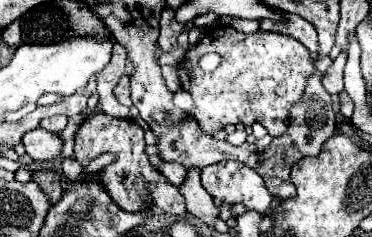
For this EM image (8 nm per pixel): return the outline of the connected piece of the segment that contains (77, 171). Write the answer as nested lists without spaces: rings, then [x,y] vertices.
[[[65,158],[63,160],[63,174],[67,180],[81,180],[83,178],[83,166],[77,164],[75,158]]]

